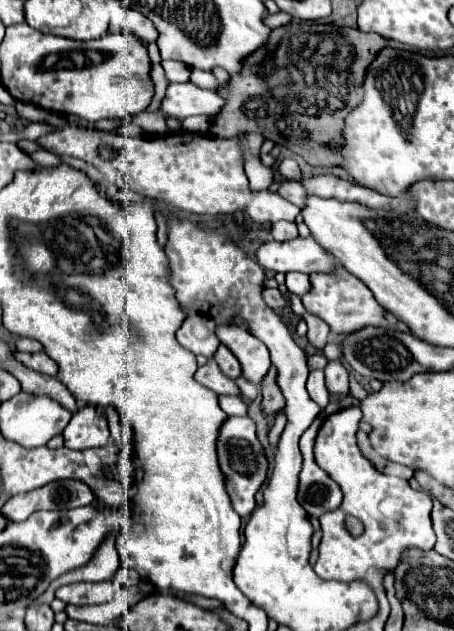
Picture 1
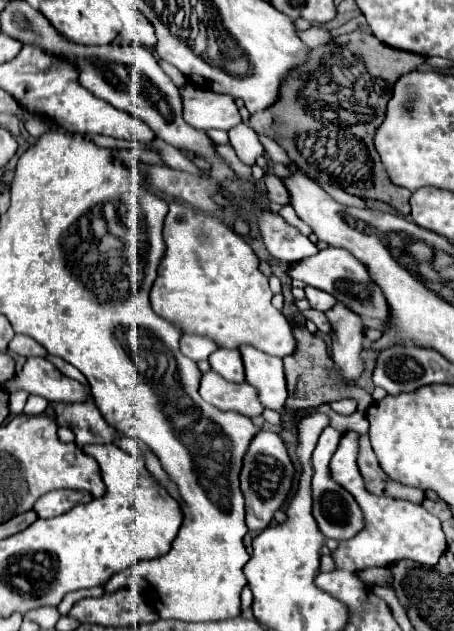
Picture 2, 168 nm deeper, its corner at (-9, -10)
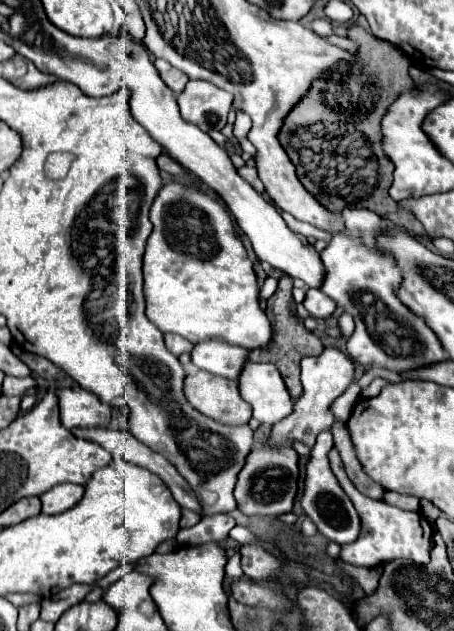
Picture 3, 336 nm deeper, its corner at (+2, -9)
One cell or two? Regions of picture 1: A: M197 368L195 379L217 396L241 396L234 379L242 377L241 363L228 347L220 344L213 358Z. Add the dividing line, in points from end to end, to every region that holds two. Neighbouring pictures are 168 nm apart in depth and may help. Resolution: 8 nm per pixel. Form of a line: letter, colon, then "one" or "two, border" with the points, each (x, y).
A: two, border (211, 358), (220, 370), (233, 380)

